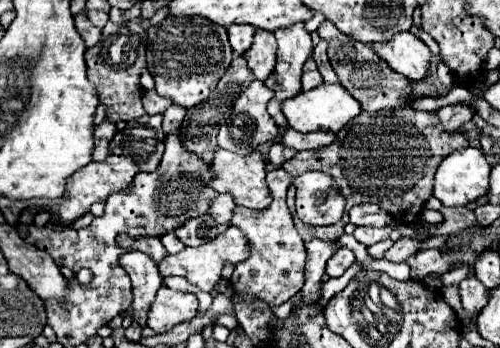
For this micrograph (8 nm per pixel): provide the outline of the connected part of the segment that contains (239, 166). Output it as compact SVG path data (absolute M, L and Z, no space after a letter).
M215 147L215 159L211 163L215 177L207 183L217 193L229 193L235 199L235 205L243 205L249 209L265 209L271 203L271 193L265 185L265 159L259 151L249 155L235 155L227 149Z

